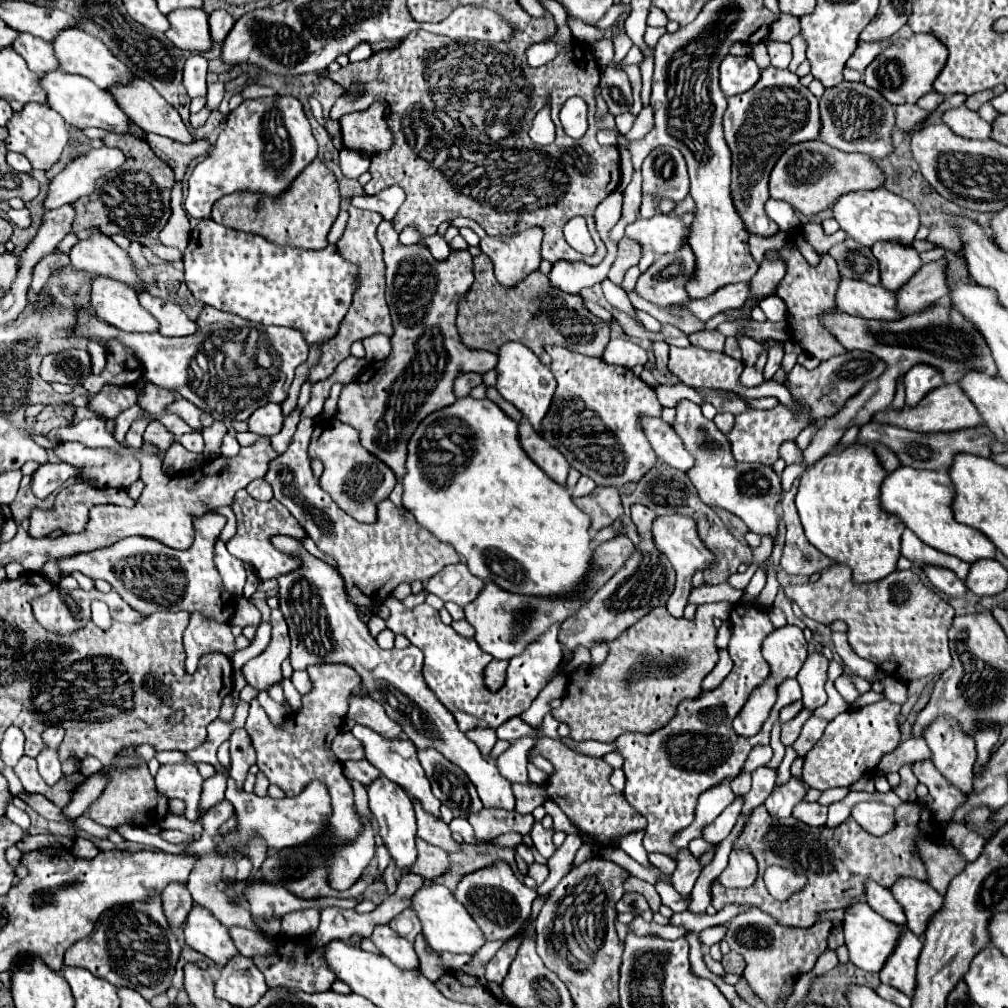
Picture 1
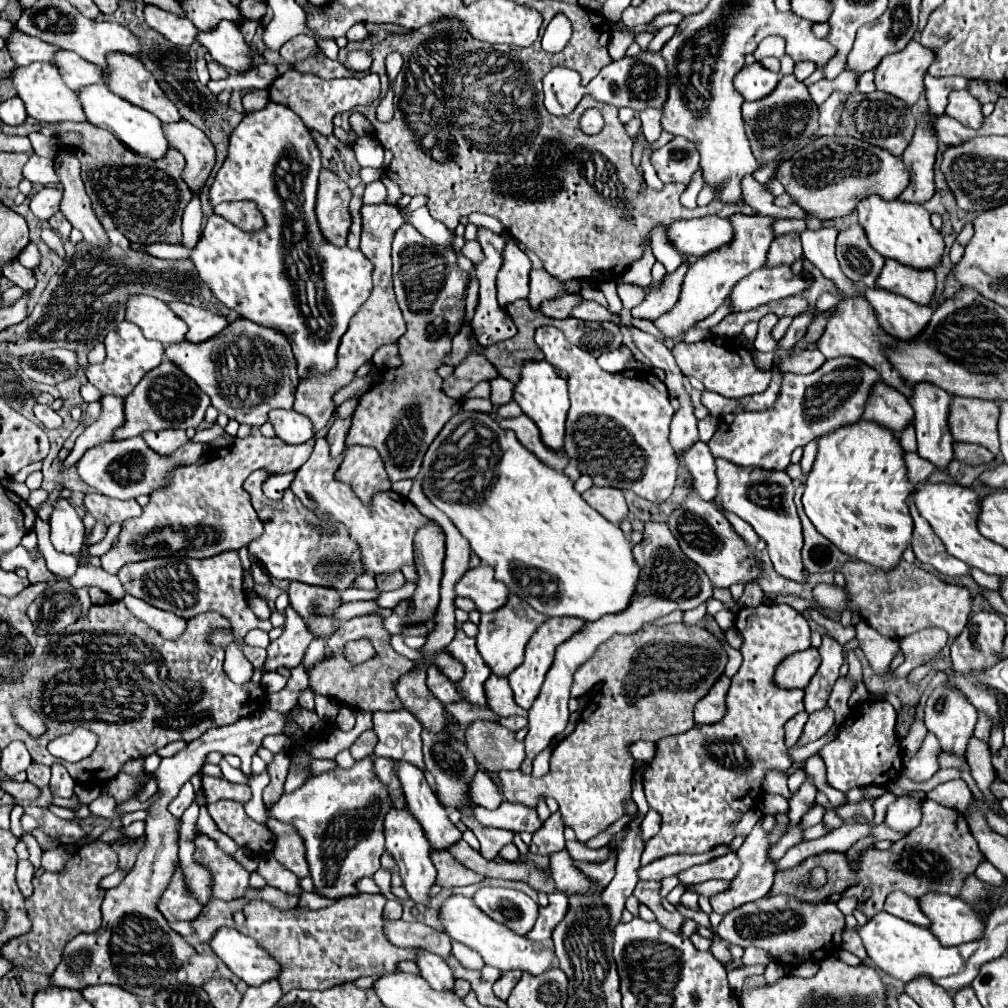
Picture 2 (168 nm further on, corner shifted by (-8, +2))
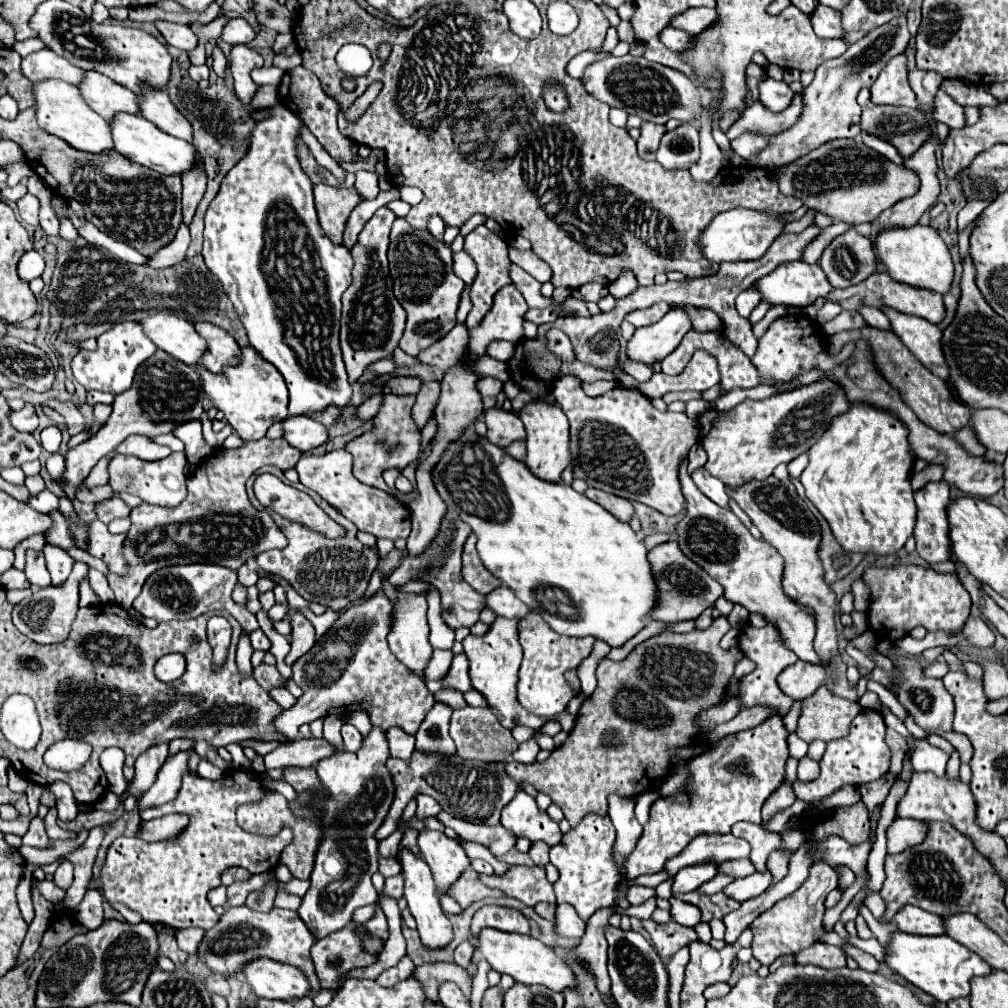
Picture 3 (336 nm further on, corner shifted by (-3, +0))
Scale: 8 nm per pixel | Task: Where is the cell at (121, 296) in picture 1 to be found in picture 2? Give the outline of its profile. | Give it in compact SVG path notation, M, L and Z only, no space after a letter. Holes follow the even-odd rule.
M131 297L127 301L125 319L135 323L147 339L161 341L163 345L185 341L185 321L181 321L181 317L177 317L163 301L157 301L155 297Z

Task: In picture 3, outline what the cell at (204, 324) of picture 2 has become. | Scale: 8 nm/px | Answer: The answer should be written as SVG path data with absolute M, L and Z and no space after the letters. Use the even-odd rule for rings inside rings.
M194 323L196 333L200 333L202 339L206 339L208 349L202 355L202 365L208 367L212 373L220 373L224 365L238 363L240 347L234 341L232 335L228 335L222 327L212 323Z

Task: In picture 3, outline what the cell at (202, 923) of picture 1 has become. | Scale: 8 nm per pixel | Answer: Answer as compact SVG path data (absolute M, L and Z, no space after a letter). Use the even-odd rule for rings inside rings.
M258 957L244 963L242 975L258 997L288 1001L292 997L310 995L308 981L300 969L268 957Z

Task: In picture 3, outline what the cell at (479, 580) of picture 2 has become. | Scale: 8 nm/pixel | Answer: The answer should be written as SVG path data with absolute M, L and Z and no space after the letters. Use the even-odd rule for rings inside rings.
M504 585L486 593L484 601L486 601L486 607L492 609L496 615L502 615L508 619L512 619L512 617L524 619L524 615L528 613L528 607L524 607L524 603Z

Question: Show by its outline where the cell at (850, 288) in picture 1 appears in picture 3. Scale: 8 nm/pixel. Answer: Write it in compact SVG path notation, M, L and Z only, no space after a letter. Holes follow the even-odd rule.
M884 307L884 315L888 317L892 331L910 349L910 353L934 375L948 379L948 365L940 347L940 329L922 317L906 315L892 307Z

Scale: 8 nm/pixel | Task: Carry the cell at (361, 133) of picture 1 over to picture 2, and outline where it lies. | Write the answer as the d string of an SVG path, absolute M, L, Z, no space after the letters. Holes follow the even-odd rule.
M353 113L353 115L351 115L351 127L353 127L353 131L357 131L359 135L373 135L371 123L369 123L361 113Z

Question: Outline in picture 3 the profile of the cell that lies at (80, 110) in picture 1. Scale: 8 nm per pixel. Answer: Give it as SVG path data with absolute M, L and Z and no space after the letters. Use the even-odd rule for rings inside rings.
M116 113L110 121L114 149L120 151L124 157L132 159L134 163L140 163L148 169L158 171L160 175L180 175L182 171L188 171L196 161L196 149L192 143L176 139L164 131L160 131L154 123L148 123L140 115L128 115L128 113Z

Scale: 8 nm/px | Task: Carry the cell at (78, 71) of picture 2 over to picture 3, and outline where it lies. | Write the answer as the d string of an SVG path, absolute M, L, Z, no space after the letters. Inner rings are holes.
M84 71L78 89L82 99L104 119L110 119L118 111L138 113L138 97L124 85L104 79L98 71Z

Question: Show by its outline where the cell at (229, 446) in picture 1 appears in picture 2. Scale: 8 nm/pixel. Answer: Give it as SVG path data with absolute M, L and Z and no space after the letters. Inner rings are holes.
M215 425L213 429L199 429L191 441L197 441L197 443L209 443L209 441L217 439L219 435L225 435L225 431L223 431L219 425Z

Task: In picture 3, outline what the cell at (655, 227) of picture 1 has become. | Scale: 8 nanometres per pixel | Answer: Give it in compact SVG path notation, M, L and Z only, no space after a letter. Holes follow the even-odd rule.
M732 209L726 213L716 215L708 227L700 233L700 251L702 255L712 261L712 263L722 263L722 261L752 261L760 259L764 251L772 245L772 241L780 235L784 223L778 221L778 215L764 215L752 209Z

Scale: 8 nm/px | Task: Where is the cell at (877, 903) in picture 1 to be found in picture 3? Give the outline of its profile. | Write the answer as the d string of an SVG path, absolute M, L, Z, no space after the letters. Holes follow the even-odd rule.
M904 905L894 915L892 921L900 931L908 931L912 935L942 935L944 933L944 925L942 925L942 919L938 919L938 915L922 911L920 907L914 907L914 905Z

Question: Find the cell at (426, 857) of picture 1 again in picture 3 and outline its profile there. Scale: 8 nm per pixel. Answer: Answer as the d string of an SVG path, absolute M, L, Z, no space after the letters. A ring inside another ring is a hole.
M466 869L456 883L452 883L452 887L448 889L448 895L462 907L466 909L472 901L484 899L484 897L502 897L502 893L498 889L490 889L486 885L482 885L478 881L478 873L474 869Z

